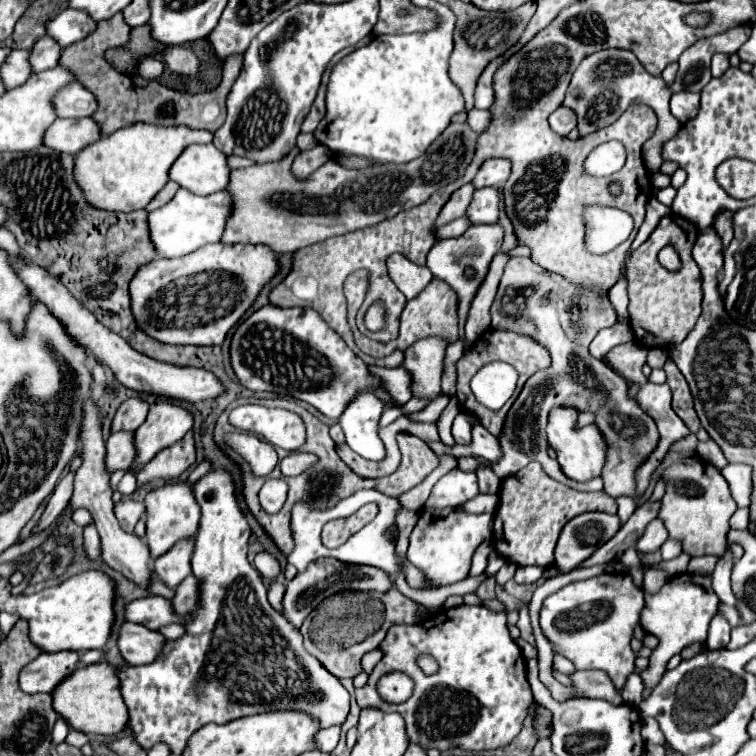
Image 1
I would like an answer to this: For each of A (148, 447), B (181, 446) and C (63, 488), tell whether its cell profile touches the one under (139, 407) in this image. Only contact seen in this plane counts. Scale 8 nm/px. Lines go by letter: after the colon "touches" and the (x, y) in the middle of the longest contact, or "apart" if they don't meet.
A: touches (145, 418)
B: apart
C: apart

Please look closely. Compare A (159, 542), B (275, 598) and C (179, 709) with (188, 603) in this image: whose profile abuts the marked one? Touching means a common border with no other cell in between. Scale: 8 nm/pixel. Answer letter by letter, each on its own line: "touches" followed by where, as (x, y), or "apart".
A: apart
B: apart
C: touches (199, 590)

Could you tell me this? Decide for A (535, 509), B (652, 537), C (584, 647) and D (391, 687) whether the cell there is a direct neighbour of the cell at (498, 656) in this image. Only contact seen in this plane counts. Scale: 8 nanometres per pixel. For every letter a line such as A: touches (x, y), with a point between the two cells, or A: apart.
A: apart
B: apart
C: apart
D: touches (386, 674)

